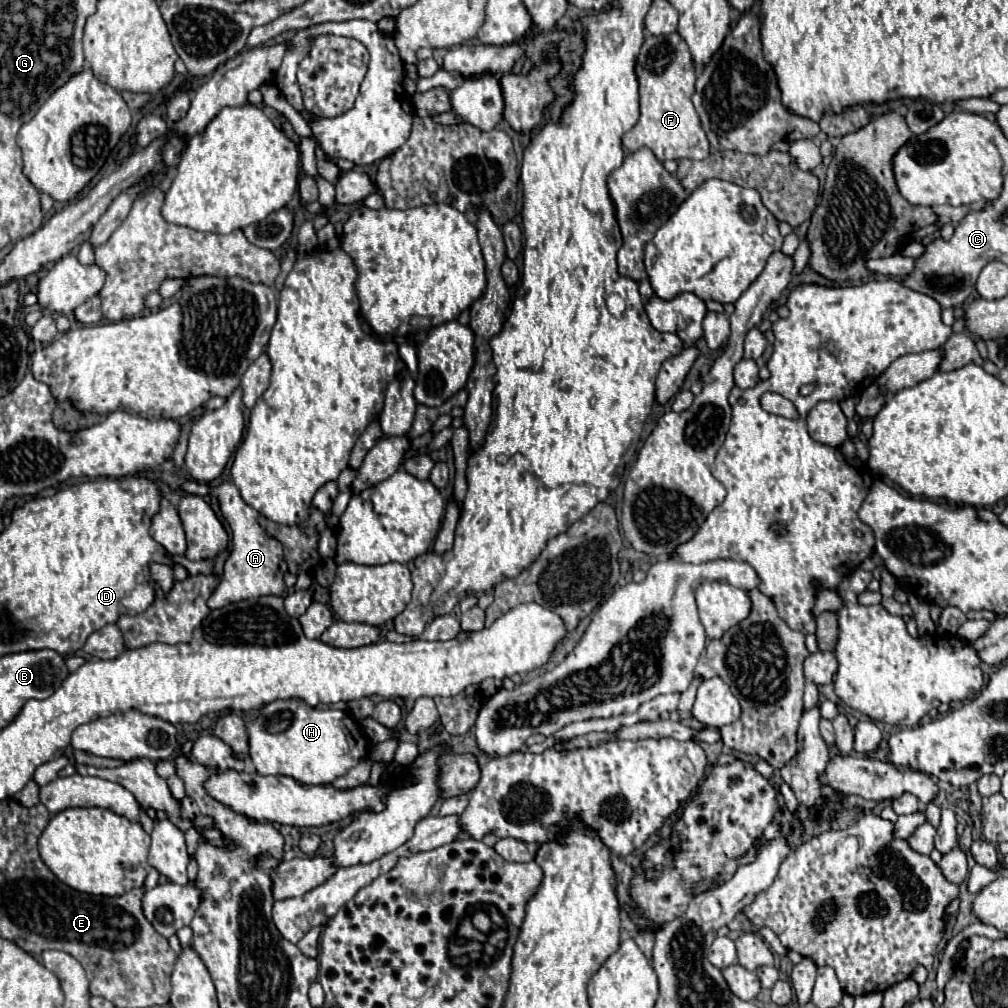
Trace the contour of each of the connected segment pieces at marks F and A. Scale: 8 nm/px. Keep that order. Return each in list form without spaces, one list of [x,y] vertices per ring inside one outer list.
[[[678,33],[670,35],[648,35],[642,43],[642,49],[636,57],[636,77],[640,85],[640,119],[638,123],[622,135],[622,145],[628,151],[636,151],[640,147],[652,149],[658,161],[666,159],[706,159],[710,155],[710,143],[706,139],[706,133],[700,125],[700,117],[692,105],[694,95],[694,83],[696,83],[696,67],[690,55],[690,49],[686,41]]]
[[[222,483],[216,487],[216,497],[220,503],[220,513],[228,521],[232,529],[232,547],[230,555],[224,563],[224,579],[214,589],[214,593],[208,599],[210,609],[220,609],[228,603],[262,597],[262,595],[286,595],[284,587],[284,573],[286,573],[286,561],[280,541],[270,537],[258,523],[258,511],[244,503],[238,489],[232,483]]]

